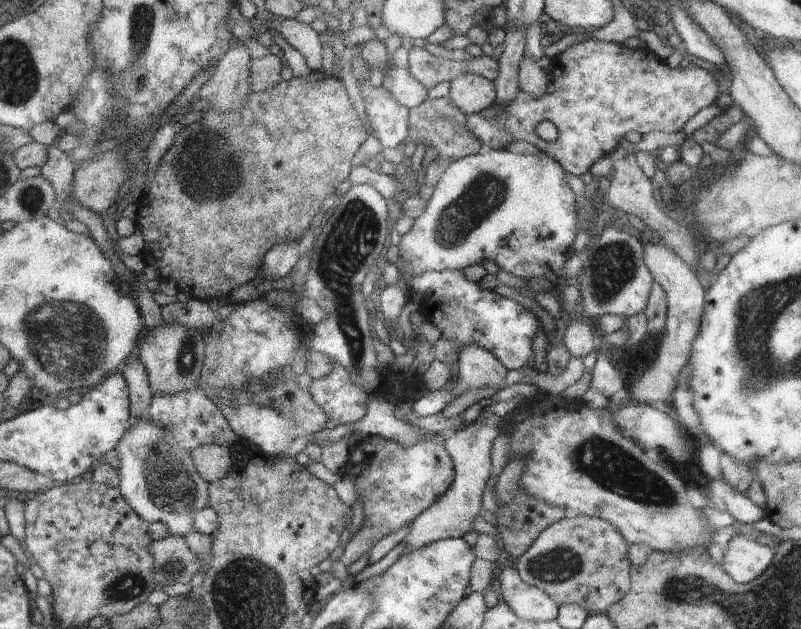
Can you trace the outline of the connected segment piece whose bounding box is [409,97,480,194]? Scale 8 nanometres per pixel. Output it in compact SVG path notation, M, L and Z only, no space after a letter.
M440 97L438 99L427 100L421 107L409 110L410 121L410 138L417 141L423 141L427 145L434 146L438 151L438 158L435 159L428 167L426 174L426 192L430 194L438 186L441 175L446 168L455 161L465 159L468 154L480 153L480 142L474 138L473 134L466 130L466 118L464 113L457 108L450 97Z

